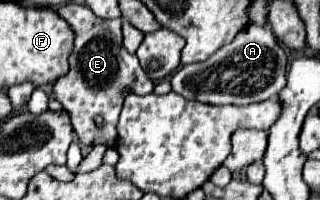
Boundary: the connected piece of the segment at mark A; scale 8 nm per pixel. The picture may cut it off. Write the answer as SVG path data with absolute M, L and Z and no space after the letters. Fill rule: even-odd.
M249 25L209 59L183 65L171 77L173 91L207 105L251 105L277 97L287 73L287 55L267 25Z

